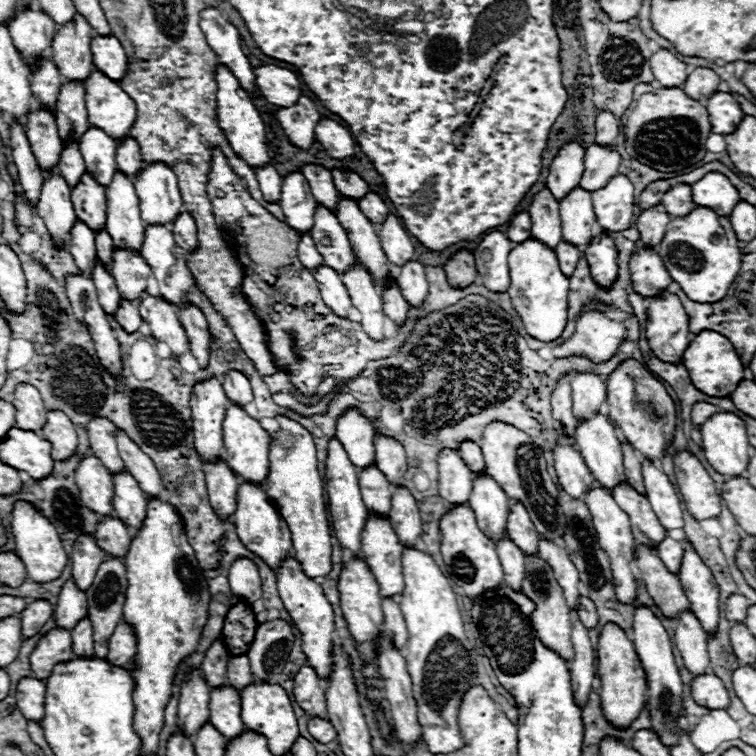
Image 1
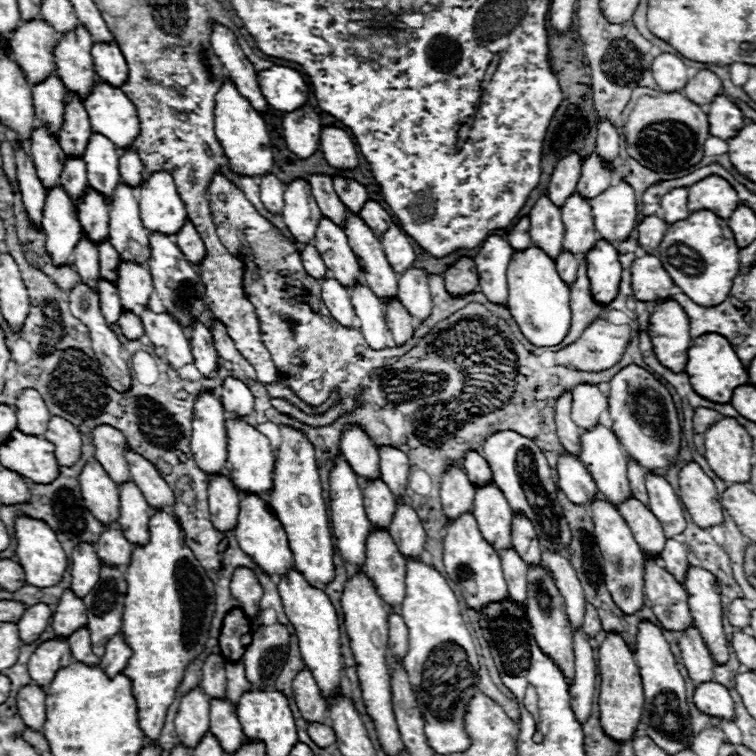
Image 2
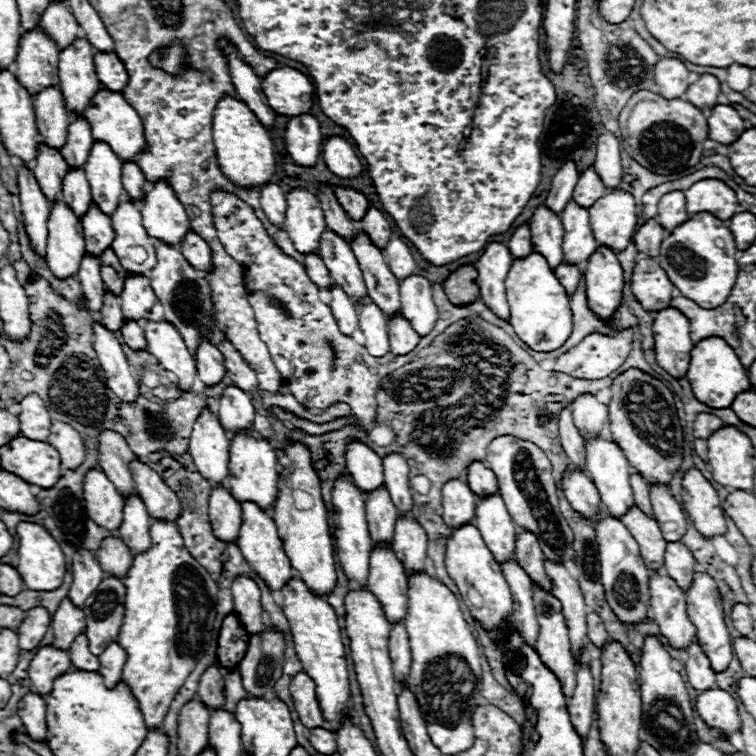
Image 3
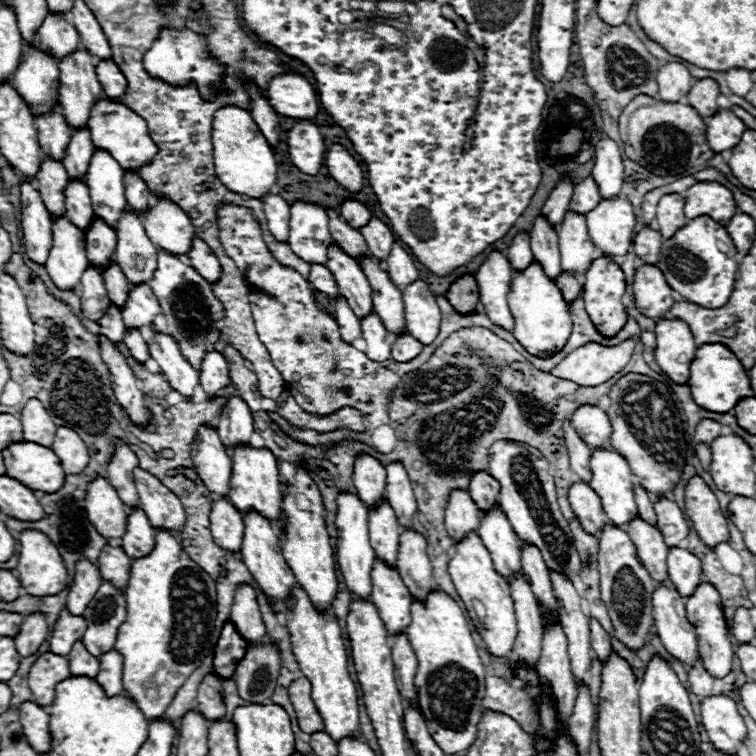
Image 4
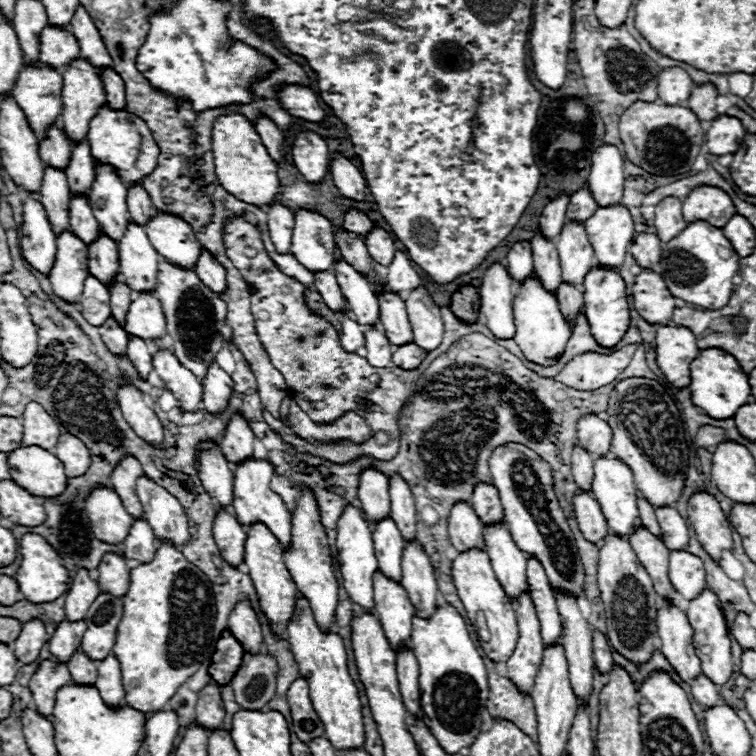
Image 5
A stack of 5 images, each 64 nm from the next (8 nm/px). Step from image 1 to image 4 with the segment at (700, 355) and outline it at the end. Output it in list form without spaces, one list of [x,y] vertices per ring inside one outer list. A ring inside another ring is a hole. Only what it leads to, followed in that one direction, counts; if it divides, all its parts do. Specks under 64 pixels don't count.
[[[702,344],[702,346],[698,346],[694,360],[690,362],[688,384],[690,384],[690,390],[692,390],[694,402],[698,406],[706,408],[706,410],[712,410],[712,412],[730,412],[740,398],[754,394],[752,388],[750,388],[750,380],[744,372],[744,366],[722,344]]]

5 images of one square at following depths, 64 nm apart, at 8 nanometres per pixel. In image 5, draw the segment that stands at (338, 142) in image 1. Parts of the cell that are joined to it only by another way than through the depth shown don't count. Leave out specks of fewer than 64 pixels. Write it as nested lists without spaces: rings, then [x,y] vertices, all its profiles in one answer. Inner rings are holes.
[[[336,156],[332,162],[330,162],[330,174],[332,174],[332,180],[336,184],[336,188],[346,196],[346,198],[352,198],[352,200],[364,200],[366,196],[366,180],[362,176],[362,172],[346,158],[346,156]]]

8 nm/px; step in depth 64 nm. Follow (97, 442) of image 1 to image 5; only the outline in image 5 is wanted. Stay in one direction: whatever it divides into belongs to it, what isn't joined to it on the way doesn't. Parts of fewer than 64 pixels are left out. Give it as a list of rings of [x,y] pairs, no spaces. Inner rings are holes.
[[[124,456],[124,460],[118,462],[118,466],[112,470],[112,476],[110,476],[110,482],[116,494],[120,496],[126,512],[134,518],[142,516],[142,504],[136,494],[136,480],[142,474],[144,472],[142,472],[140,462],[134,456]]]

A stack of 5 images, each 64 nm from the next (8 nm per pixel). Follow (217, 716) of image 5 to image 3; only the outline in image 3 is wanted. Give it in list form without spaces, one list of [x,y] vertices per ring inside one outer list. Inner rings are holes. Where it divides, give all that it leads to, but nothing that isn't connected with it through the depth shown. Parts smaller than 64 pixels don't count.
[[[214,660],[214,664],[204,670],[198,696],[210,710],[224,706],[224,668],[218,664],[218,660]]]

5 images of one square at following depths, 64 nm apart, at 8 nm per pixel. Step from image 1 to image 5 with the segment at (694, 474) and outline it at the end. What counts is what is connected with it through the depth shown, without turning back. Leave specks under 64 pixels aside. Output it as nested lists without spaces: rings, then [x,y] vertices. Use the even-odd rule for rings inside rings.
[[[696,492],[688,500],[688,520],[704,550],[718,562],[722,550],[732,550],[732,530],[718,500],[710,492]]]

